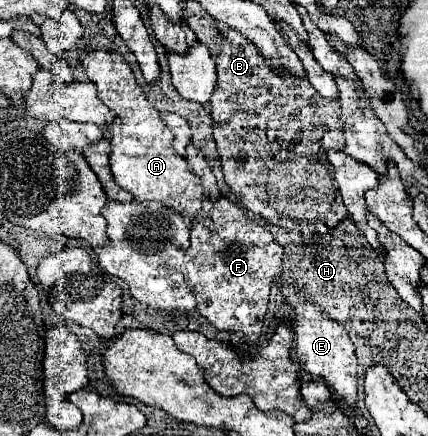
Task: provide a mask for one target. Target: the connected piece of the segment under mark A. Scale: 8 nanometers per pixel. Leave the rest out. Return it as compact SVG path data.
M96 50L80 56L80 64L86 72L88 80L94 82L98 98L102 100L116 118L108 124L110 136L110 166L118 186L132 192L136 200L158 200L178 210L188 220L196 218L206 224L206 216L202 216L202 190L200 180L192 170L188 170L188 162L176 154L172 142L174 134L162 122L158 110L146 100L142 88L138 86L128 62L118 52Z

